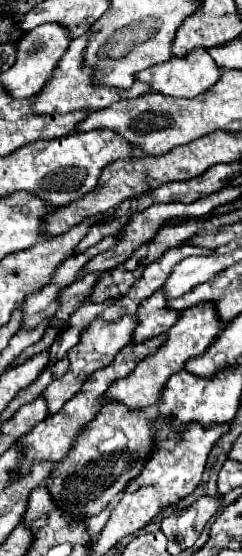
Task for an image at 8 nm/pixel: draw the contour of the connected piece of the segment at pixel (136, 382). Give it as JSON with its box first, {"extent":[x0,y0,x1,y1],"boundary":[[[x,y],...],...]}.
{"extent":[104,307,224,409],"boundary":[[[190,307],[188,311],[182,311],[180,319],[170,327],[168,337],[158,347],[158,351],[142,359],[130,375],[112,383],[104,393],[104,403],[122,403],[128,409],[146,409],[150,405],[156,405],[160,399],[160,391],[164,383],[170,379],[170,375],[182,371],[186,359],[190,359],[192,355],[204,353],[204,347],[212,343],[220,329],[224,327],[216,327],[216,311],[212,311],[212,307]]]}

